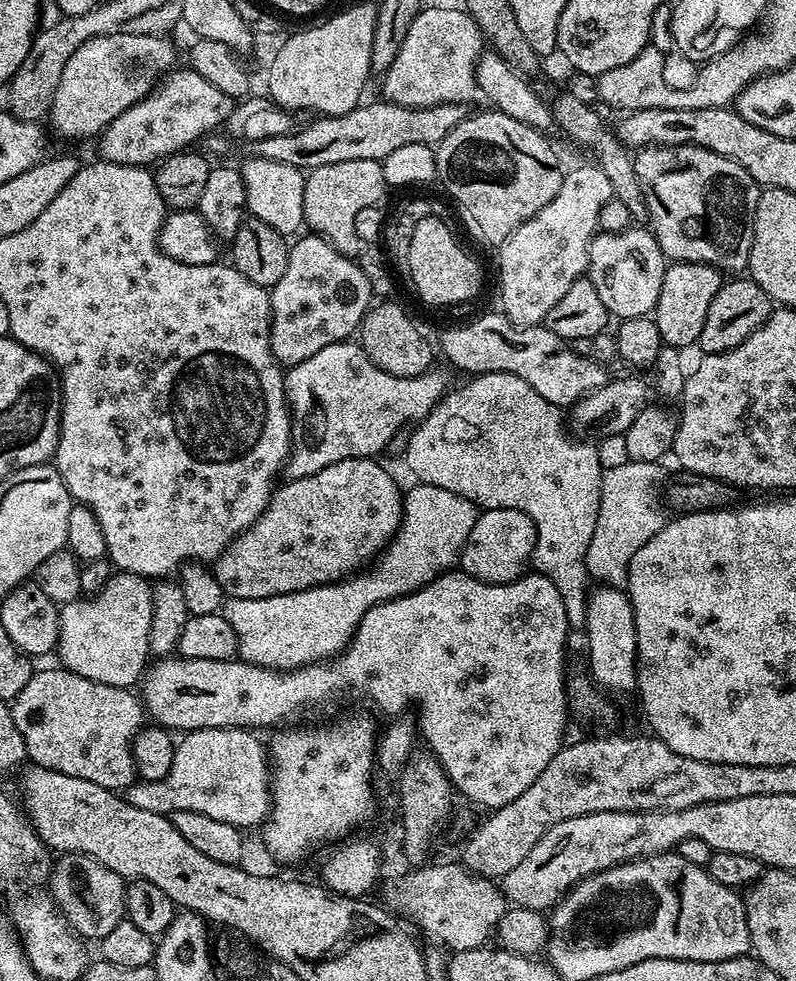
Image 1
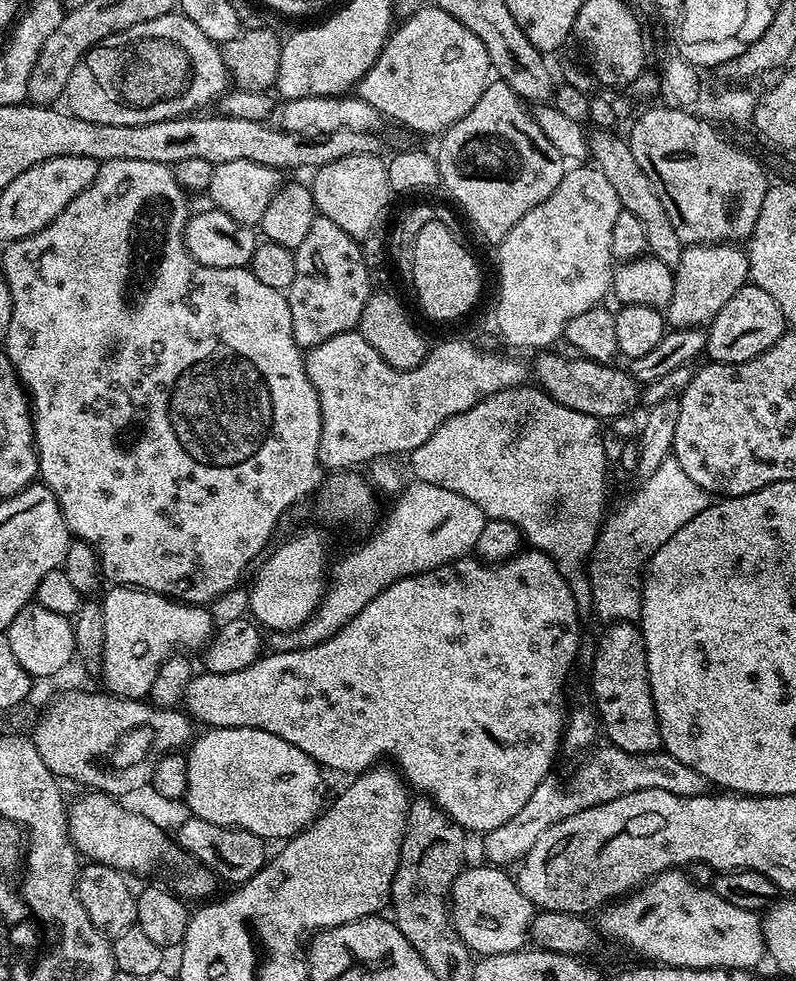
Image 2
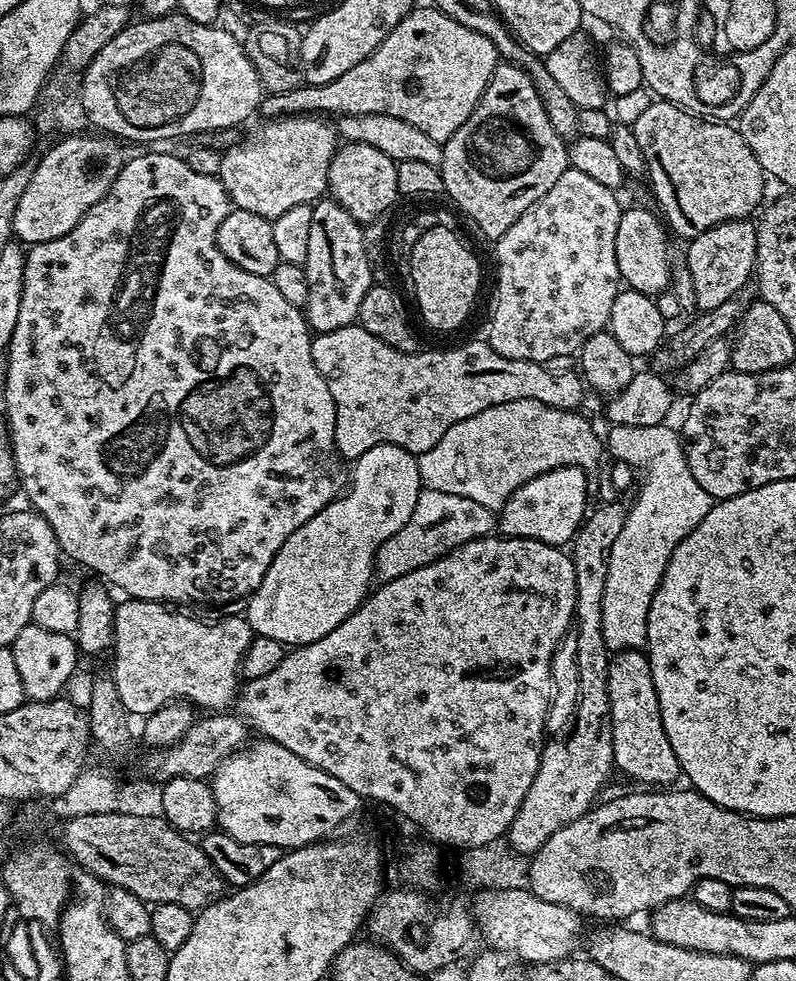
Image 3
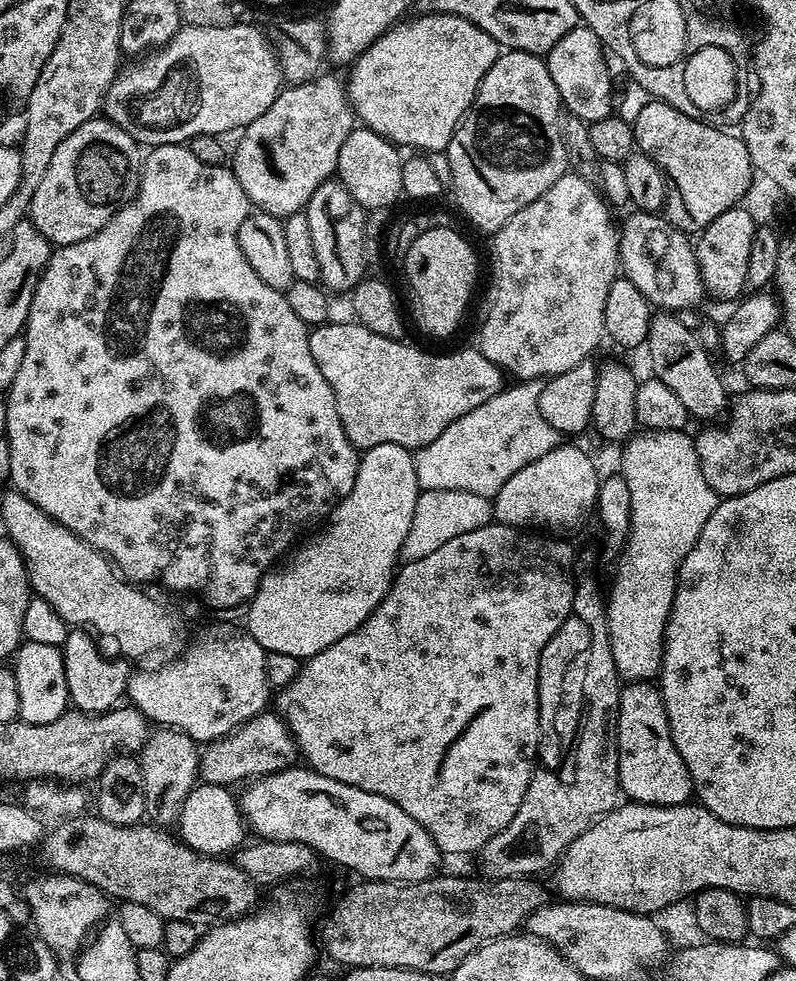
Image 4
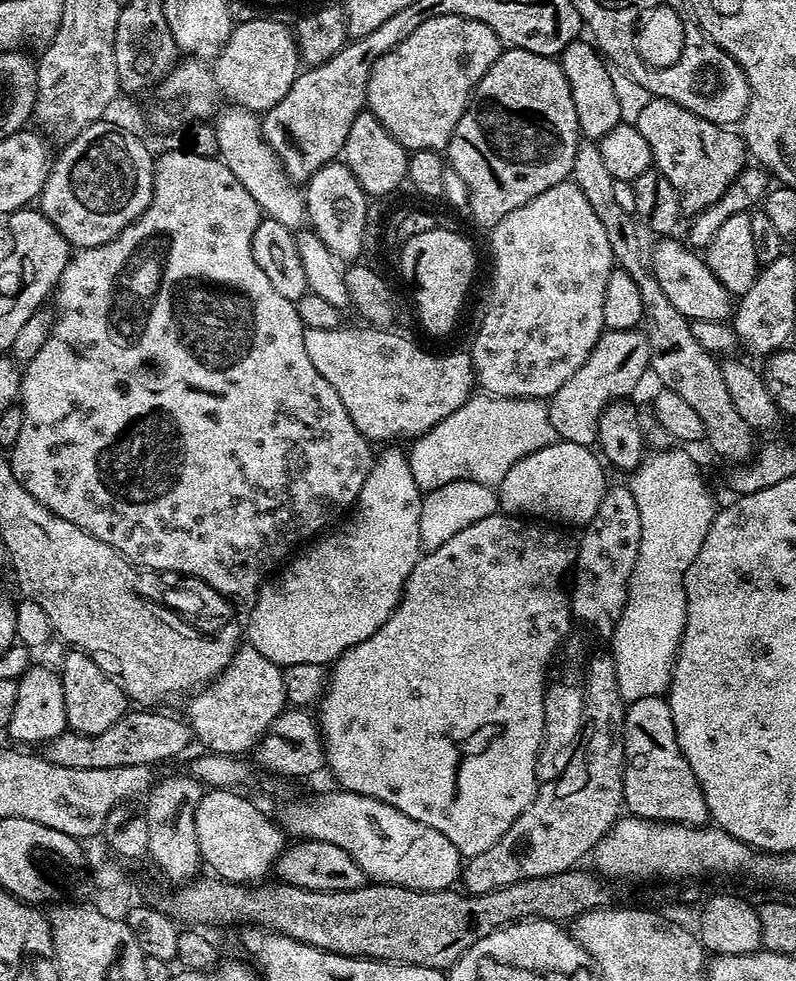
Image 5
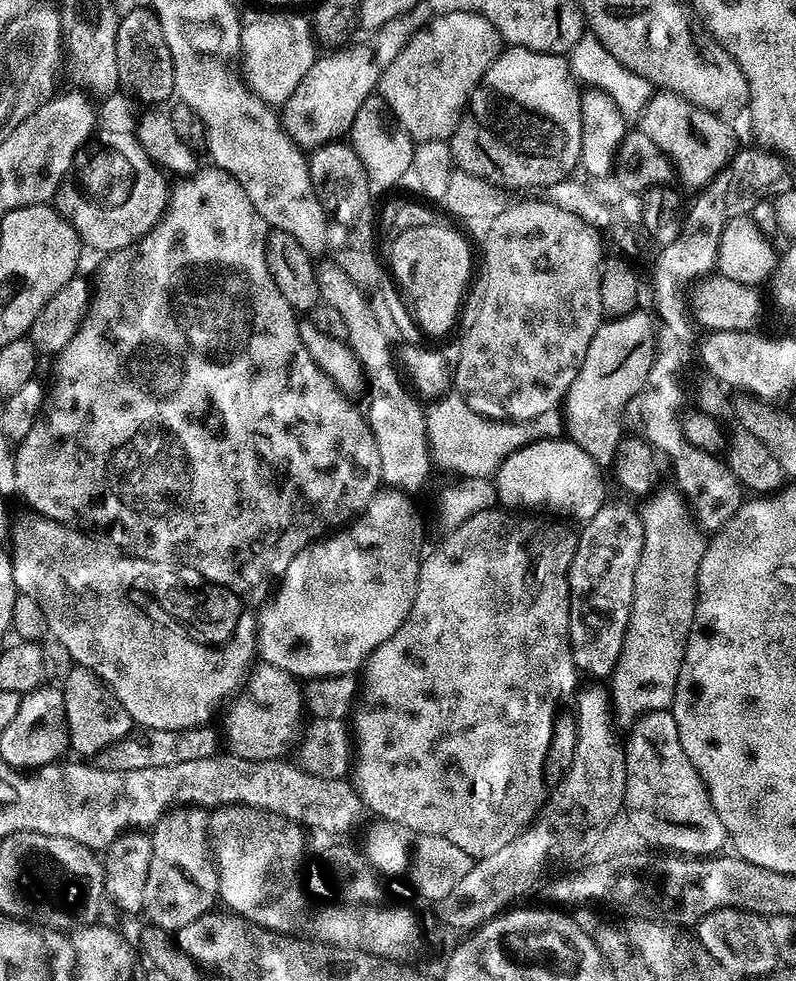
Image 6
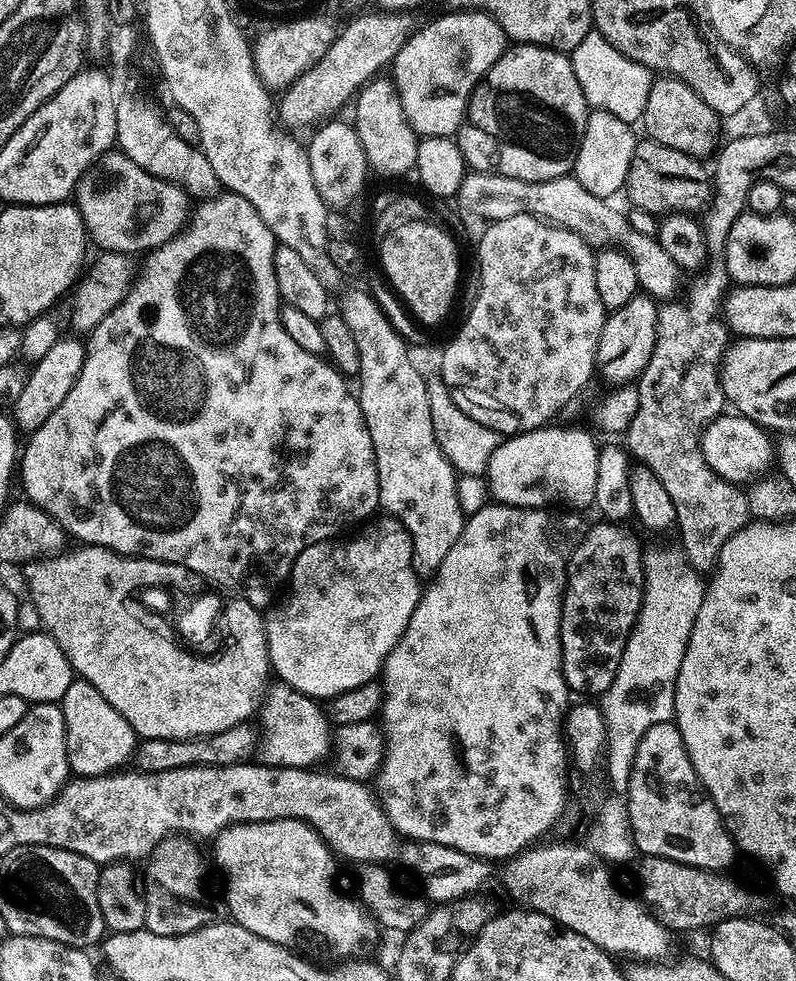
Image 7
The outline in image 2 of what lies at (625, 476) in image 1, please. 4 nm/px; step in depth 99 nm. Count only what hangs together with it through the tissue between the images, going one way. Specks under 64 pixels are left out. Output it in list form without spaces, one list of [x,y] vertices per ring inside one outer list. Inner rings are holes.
[[[675,458],[662,462],[658,470],[650,478],[646,478],[639,485],[640,489],[617,510],[605,519],[600,535],[596,537],[596,544],[592,547],[592,555],[588,558],[588,577],[592,587],[592,606],[595,615],[600,615],[604,622],[636,622],[640,618],[642,606],[642,590],[644,589],[644,574],[648,567],[648,559],[658,551],[690,518],[694,518],[710,503],[709,493],[703,492],[678,466]]]

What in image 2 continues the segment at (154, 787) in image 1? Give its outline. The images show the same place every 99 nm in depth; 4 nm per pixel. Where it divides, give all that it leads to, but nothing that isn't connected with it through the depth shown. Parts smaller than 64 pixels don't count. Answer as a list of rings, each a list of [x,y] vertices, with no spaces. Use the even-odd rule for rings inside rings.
[[[208,728],[199,736],[200,733],[191,741],[186,752],[188,781],[182,800],[188,803],[187,811],[191,815],[218,826],[240,828],[265,842],[287,841],[321,815],[322,769],[305,752],[298,750],[298,746],[290,746],[290,742],[282,742],[278,734],[266,734],[266,730],[257,728]]]

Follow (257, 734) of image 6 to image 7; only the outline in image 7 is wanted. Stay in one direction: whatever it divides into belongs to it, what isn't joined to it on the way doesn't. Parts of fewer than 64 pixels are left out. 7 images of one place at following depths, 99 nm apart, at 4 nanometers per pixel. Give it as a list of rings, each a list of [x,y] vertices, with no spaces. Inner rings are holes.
[[[276,682],[271,685],[266,699],[262,705],[262,717],[264,716],[264,728],[262,727],[262,743],[258,749],[259,763],[268,764],[271,768],[310,768],[315,769],[328,752],[334,748],[334,732],[330,727],[330,721],[325,709],[312,697],[294,690],[290,685]]]

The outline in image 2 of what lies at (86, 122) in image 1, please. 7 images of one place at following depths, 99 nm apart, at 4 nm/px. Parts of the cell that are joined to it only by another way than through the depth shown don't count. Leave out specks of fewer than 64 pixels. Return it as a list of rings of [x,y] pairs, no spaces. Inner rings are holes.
[[[173,10],[167,12],[162,18],[154,18],[150,22],[142,22],[138,26],[130,26],[130,30],[122,30],[118,34],[106,37],[105,40],[99,40],[97,44],[91,48],[78,62],[78,66],[74,66],[74,70],[70,74],[70,82],[68,83],[68,91],[66,93],[67,111],[78,118],[86,118],[86,122],[102,122],[106,126],[146,126],[150,122],[162,122],[170,118],[178,118],[179,116],[190,116],[199,113],[208,103],[219,101],[225,92],[229,91],[230,77],[226,66],[222,62],[222,54],[220,53],[220,45],[216,41],[206,38],[206,34],[202,34],[202,30],[198,30],[198,26],[193,22],[191,16],[181,14],[179,11]]]

